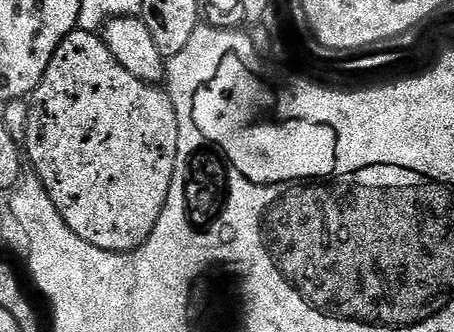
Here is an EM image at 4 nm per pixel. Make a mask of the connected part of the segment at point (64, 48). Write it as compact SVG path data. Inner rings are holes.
M74 31L58 46L54 58L50 58L50 66L46 66L46 74L42 78L42 82L31 94L28 106L28 129L24 135L23 143L28 144L26 160L29 165L32 163L31 171L40 177L58 210L58 214L62 214L66 226L70 226L70 230L74 230L74 234L78 234L78 238L90 242L90 246L98 246L102 250L111 252L129 252L142 246L142 242L146 242L146 238L150 238L154 226L158 226L158 218L166 206L166 198L170 194L170 182L174 178L174 166L178 158L176 108L163 87L147 84L134 78L134 74L130 74L130 70L126 70L126 66L122 66L122 62L118 62L118 58L114 58L114 54L110 54L110 50L97 33Z

